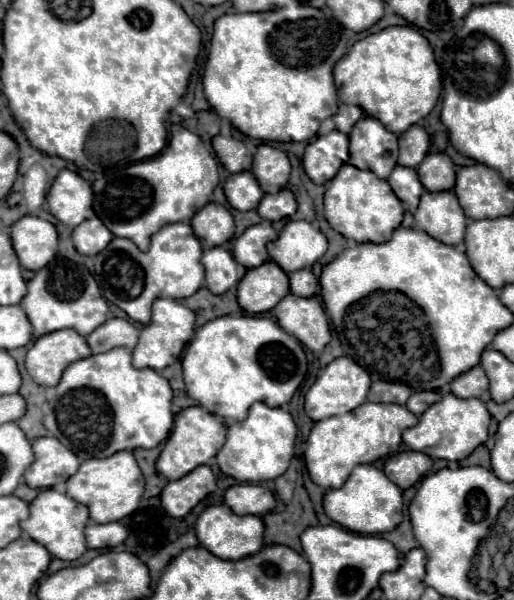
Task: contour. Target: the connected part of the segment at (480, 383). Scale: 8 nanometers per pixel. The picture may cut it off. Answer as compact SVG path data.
M472 367L470 371L466 371L464 375L456 377L450 383L450 391L460 399L480 397L486 389L488 389L488 377L482 367Z

